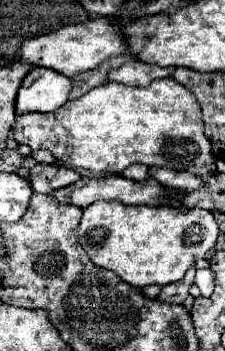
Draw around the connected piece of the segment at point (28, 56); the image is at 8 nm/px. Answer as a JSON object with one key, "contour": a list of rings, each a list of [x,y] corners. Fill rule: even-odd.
{"contour":[[[88,19],[78,25],[66,25],[48,35],[26,39],[20,45],[18,59],[24,63],[30,63],[34,67],[46,67],[46,69],[58,71],[66,77],[74,77],[78,73],[98,67],[104,59],[108,59],[112,55],[122,55],[126,49],[128,49],[126,39],[122,37],[120,27],[110,25],[108,19]]]}

